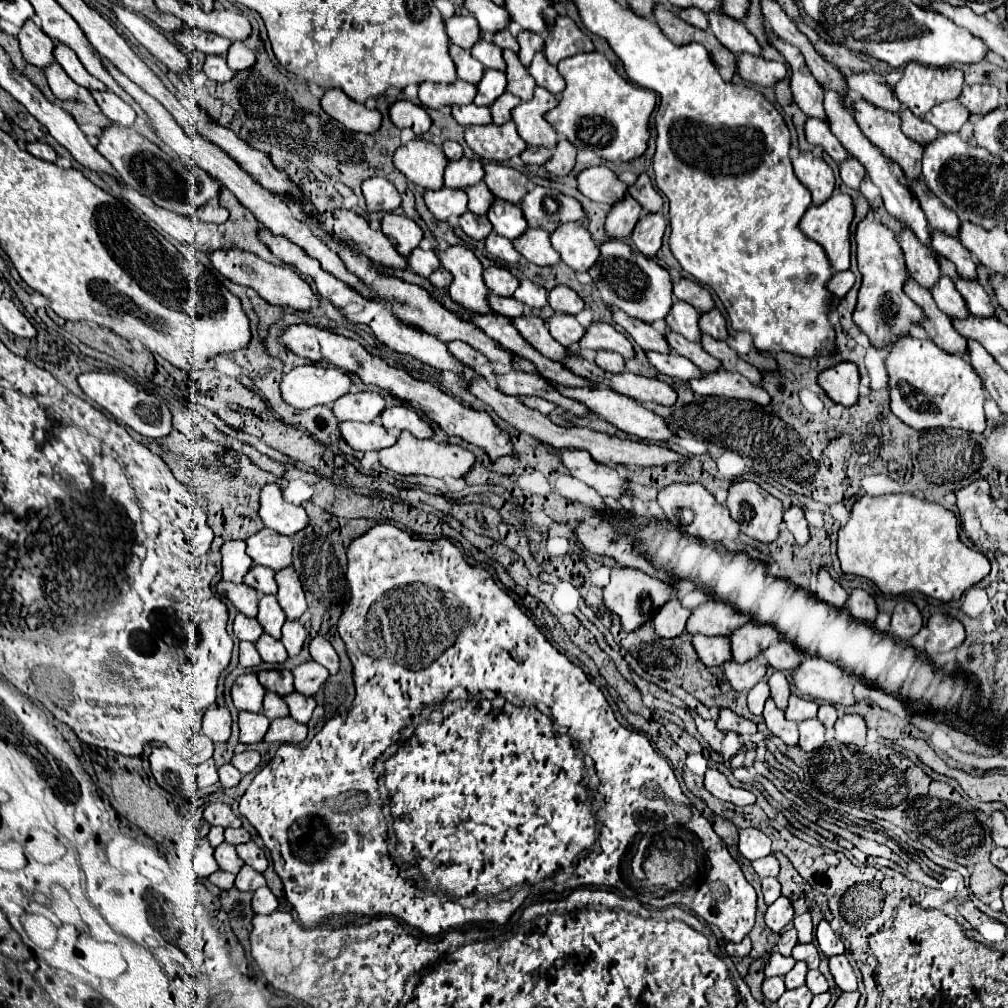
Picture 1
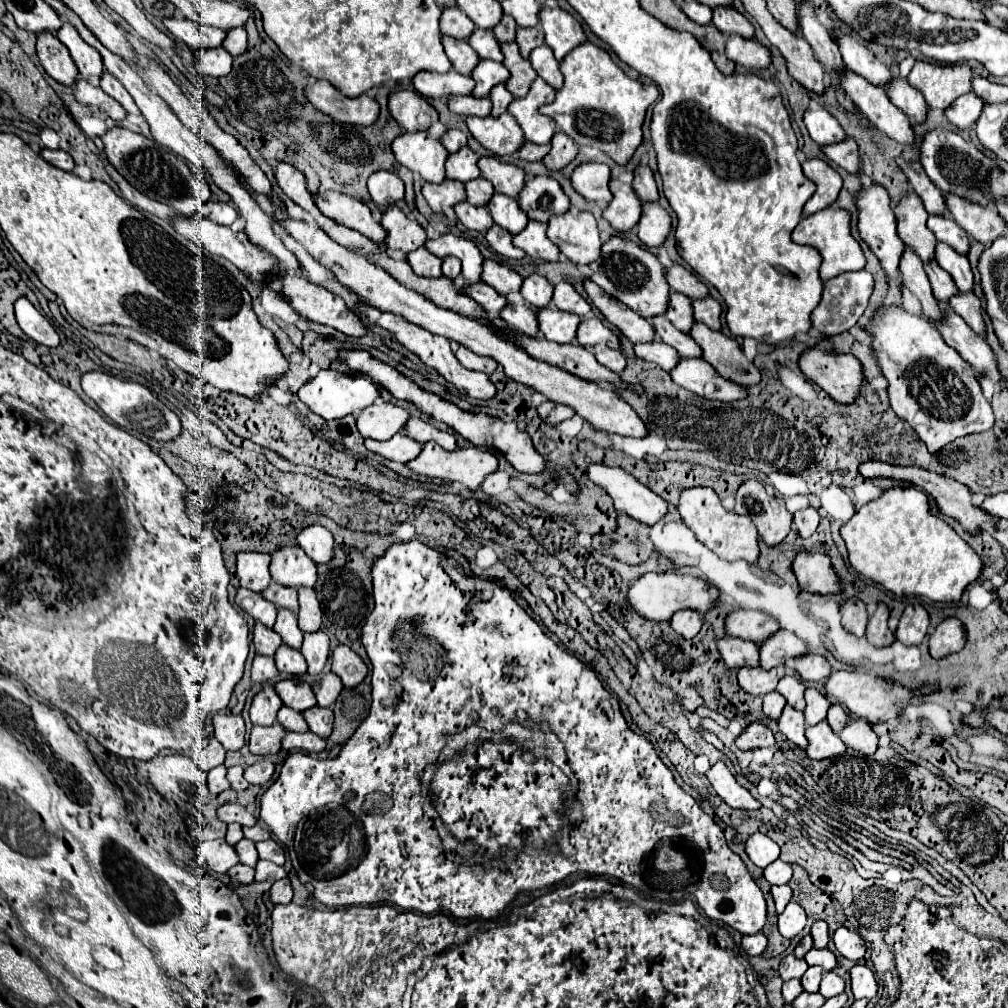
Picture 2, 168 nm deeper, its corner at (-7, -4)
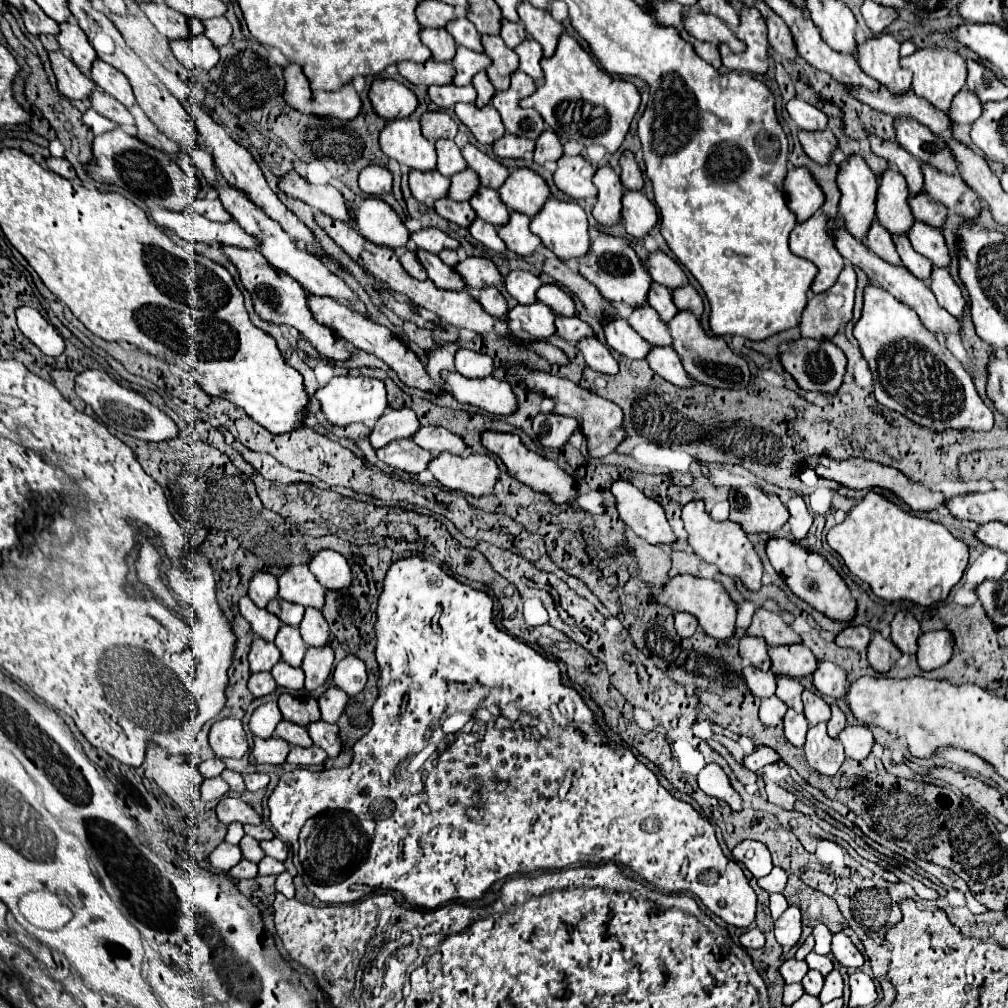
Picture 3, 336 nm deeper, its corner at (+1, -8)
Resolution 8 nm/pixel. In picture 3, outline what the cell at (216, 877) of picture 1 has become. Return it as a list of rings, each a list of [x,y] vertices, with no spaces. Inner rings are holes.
[[[240,860],[234,868],[230,868],[228,876],[234,878],[234,880],[240,880],[240,878],[254,878],[258,874],[258,866],[254,866],[252,862],[248,860]]]

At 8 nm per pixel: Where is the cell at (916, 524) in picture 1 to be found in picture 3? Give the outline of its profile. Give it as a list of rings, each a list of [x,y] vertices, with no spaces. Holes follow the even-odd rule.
[[[868,492],[856,508],[850,510],[844,522],[836,524],[828,536],[828,546],[836,550],[846,562],[848,570],[856,574],[862,582],[870,584],[874,594],[882,600],[910,600],[922,606],[932,606],[936,602],[944,602],[952,590],[952,586],[962,578],[962,572],[968,564],[968,546],[954,538],[942,524],[912,516],[904,512],[898,504],[888,500],[884,494]]]

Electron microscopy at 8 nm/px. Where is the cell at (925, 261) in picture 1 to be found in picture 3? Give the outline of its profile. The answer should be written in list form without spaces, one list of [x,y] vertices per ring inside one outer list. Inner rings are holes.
[[[888,170],[880,176],[878,202],[876,202],[876,220],[890,234],[908,236],[914,226],[914,216],[908,204],[910,192],[906,188],[904,176],[894,170]]]

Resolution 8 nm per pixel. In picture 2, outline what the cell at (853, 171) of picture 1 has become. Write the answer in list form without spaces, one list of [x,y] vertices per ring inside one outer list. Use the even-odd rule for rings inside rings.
[[[846,136],[846,140],[840,140],[836,144],[826,144],[820,148],[832,162],[842,166],[846,172],[850,172],[850,174],[858,172],[860,156],[858,156],[858,144],[854,142],[854,138]]]

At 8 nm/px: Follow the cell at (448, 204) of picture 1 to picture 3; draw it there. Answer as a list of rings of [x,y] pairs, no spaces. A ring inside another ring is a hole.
[[[436,170],[410,172],[410,190],[418,202],[432,204],[440,198],[446,198],[448,188],[450,188],[450,178],[440,176],[440,172],[436,172]]]

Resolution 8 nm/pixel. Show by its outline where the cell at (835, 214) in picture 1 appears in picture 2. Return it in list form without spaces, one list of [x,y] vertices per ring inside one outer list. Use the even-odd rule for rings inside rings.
[[[830,206],[824,208],[804,220],[800,220],[798,228],[792,232],[792,240],[796,244],[804,244],[804,246],[812,246],[820,252],[822,256],[822,268],[820,268],[820,280],[826,282],[830,278],[836,278],[844,272],[850,270],[862,270],[866,264],[866,258],[858,246],[858,242],[852,238],[850,234],[850,214],[842,208]]]

